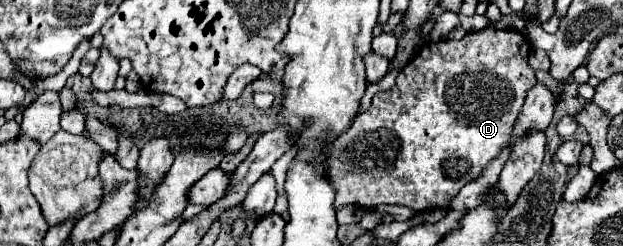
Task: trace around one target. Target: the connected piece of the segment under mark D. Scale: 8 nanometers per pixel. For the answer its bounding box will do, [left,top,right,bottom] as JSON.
[328,29,536,209]

